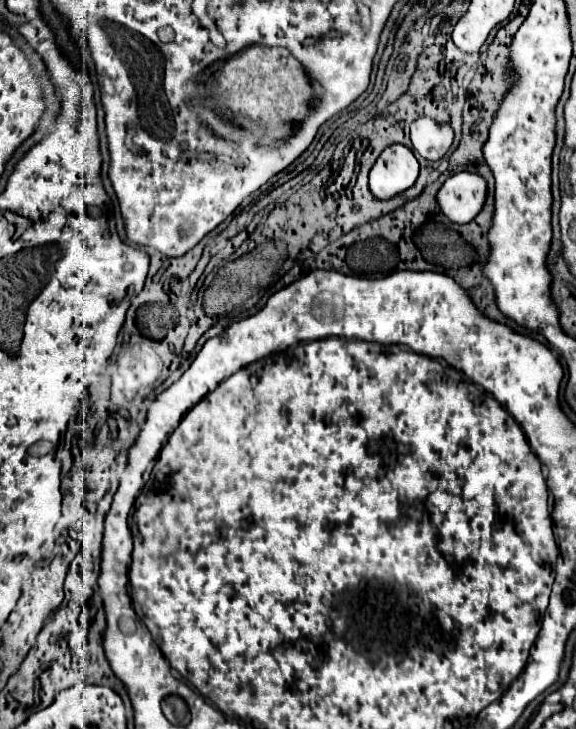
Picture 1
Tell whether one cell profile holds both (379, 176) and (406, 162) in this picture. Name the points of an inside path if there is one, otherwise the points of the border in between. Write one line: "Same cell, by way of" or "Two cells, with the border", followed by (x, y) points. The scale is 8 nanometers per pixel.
Same cell, by way of (392, 171)

